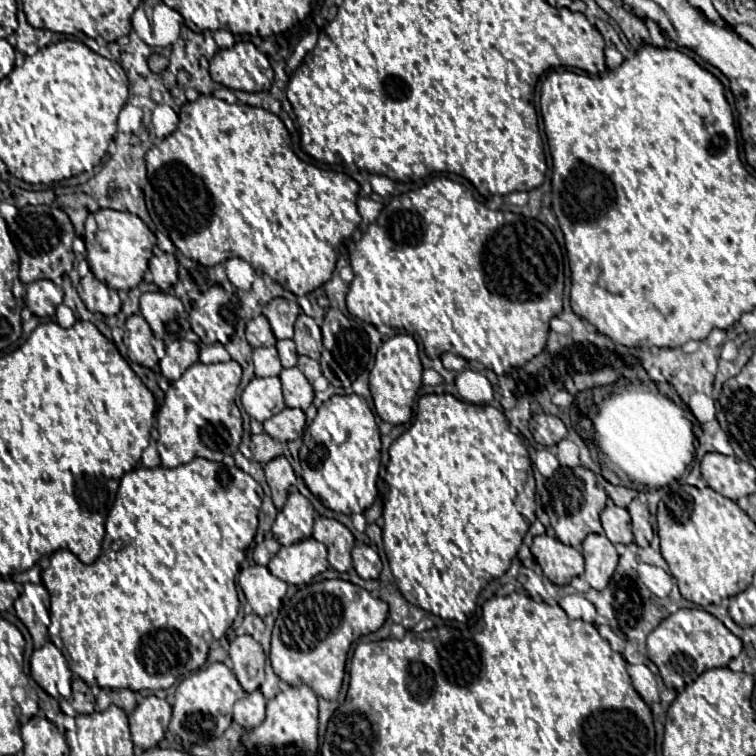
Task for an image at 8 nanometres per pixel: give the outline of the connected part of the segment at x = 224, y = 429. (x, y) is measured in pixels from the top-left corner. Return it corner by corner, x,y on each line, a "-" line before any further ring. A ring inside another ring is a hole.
236,361
228,363
194,363
184,371
184,375
170,383
166,391
164,405
158,411
158,453
164,467
178,467
190,463
194,457
204,457
210,461
222,461
226,455
234,455
242,439
242,417
234,403
236,391
242,379
242,367

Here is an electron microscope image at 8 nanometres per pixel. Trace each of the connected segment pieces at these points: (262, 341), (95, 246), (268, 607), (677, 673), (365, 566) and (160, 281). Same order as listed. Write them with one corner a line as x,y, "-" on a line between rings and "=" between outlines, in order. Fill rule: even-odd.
258,315
246,323
246,341
252,347
270,347
276,345
276,337
270,329
270,323
264,315
=
100,209
96,213
90,213
86,219
84,243
86,243
86,261
96,279
100,279
104,285
112,289
130,291
142,281
148,269
148,259
152,257
156,237
140,217
128,211
=
250,565
240,571
238,585
244,591
252,611
260,617
278,611
282,605
282,597
286,595
286,583
274,577
268,567
=
678,609
666,617
646,639
650,661
656,663
668,689
682,691
700,673
712,667
726,667
730,659
740,655
742,641
726,629
726,625
704,609
=
356,545
352,549
352,559
354,559
354,569
362,579
378,579
380,569
382,569
382,561
378,557
378,553
370,547
370,545
=
173,254
153,256
149,261
149,270
153,276
153,283
160,287
160,290
166,291
178,281
178,261

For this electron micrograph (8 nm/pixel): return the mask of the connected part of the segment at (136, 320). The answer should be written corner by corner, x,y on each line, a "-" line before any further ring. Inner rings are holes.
132,315
124,323
124,343
128,347
128,359
154,369
164,357
164,343
154,337
142,315

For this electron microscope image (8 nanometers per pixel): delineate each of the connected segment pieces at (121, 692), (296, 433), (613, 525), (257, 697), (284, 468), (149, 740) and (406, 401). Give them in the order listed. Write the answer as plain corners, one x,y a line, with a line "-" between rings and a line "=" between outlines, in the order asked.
118,689
116,693
112,693
112,699
118,707
122,707
126,713
130,713
136,707
136,693
130,689
=
284,409
278,415
266,419
264,423
264,431
278,439
280,443
288,443
298,439
304,433
306,427
306,415
302,409
=
612,501
606,505
606,509
600,513
600,521
604,527
606,537
612,543
632,543
632,523
630,523
630,513
622,507
616,507
=
260,691
248,693
244,699
234,703
234,711
232,711
234,721
242,725
246,731
258,727
264,721
264,705
266,705
266,699
=
278,455
264,467
264,471
266,471
270,491
272,491
272,501
274,501
276,509
280,509
286,503
290,487
296,483
292,465
288,463
288,459
284,455
=
148,695
142,699
142,703
128,715
130,719
130,731
134,745
142,749
156,747
158,741
164,739
164,733
168,731
172,707
166,699
158,699
156,695
=
394,335
380,345
374,367
370,371
370,393
376,413
388,423
408,423
412,417
414,397
422,385
422,363
418,357
418,345
410,335

